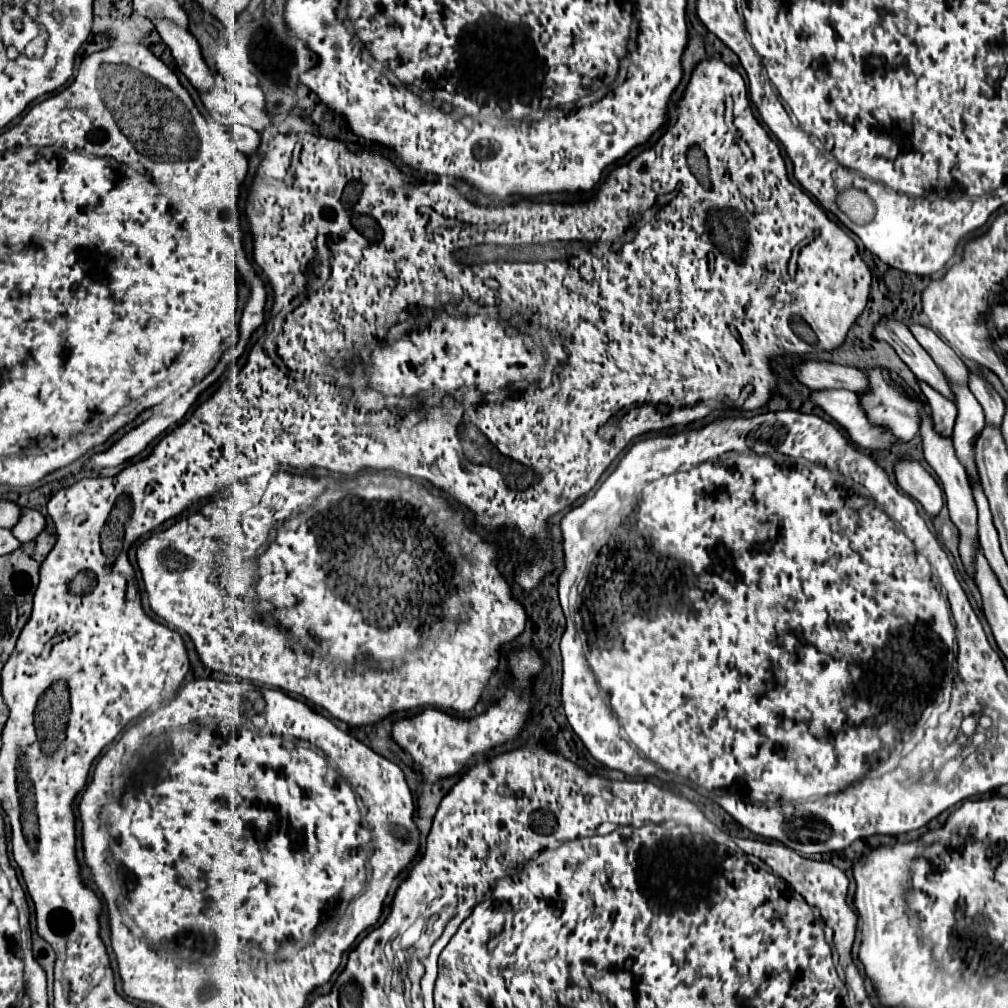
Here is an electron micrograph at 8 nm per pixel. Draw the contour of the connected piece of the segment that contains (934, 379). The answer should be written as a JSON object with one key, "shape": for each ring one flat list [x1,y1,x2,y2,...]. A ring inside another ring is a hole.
{"shape":[[884,320,874,328,874,336,878,340,888,342,896,354,908,364,908,368,916,374,916,378,936,392,940,392,944,398,954,402,954,392,944,376,944,372,936,366,936,362,930,358,930,354,918,344,918,340,912,336,912,332,896,320]]}

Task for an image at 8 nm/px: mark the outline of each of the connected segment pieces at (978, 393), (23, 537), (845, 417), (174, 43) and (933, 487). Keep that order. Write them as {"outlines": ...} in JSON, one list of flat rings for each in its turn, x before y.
{"outlines":[[[970,374,970,392,976,396,976,400,980,402,982,410,984,410,984,418,986,418,986,424,992,426,992,428,998,428,1002,424,1002,418,1004,418,1004,402,1002,398,998,396,998,392,980,376,976,374]],[[24,510,22,512,22,522,18,522,18,526,14,526,12,534,22,542,32,542,40,536,40,532,46,528,46,518,36,512,36,510]],[[812,390,810,402,822,408,836,424,840,424,852,442,870,450,886,450,896,444,896,440,868,422,864,410,860,410,858,398,850,390]],[[158,22,156,30,160,38,164,40,164,44,170,48,178,70,190,80,190,84,198,92,212,90,214,76,200,54,200,46,196,38,188,30,182,30,180,26,174,26,172,22]],[[902,460,896,466,896,480,898,486,914,500,922,504,926,514,938,516,942,510,942,488,938,482,914,460]]]}

